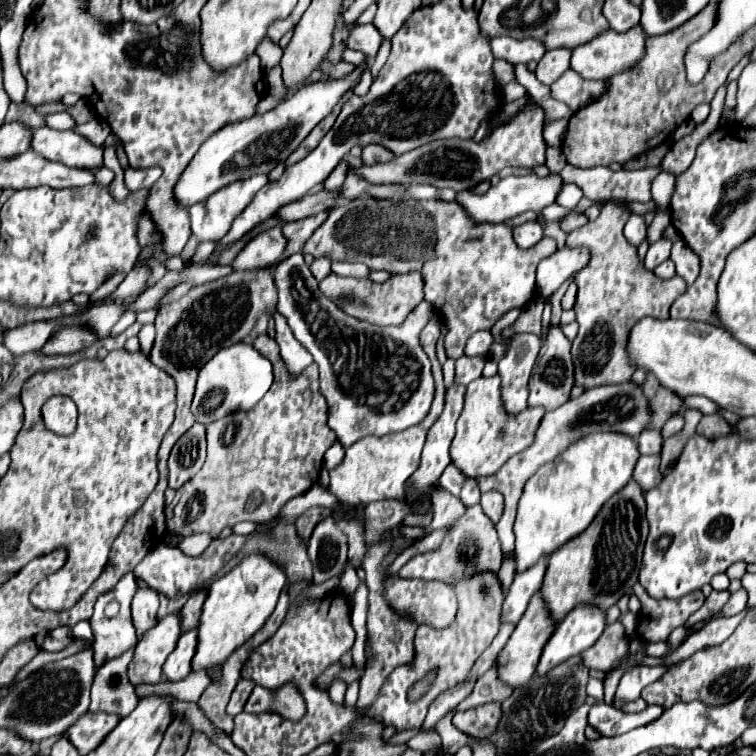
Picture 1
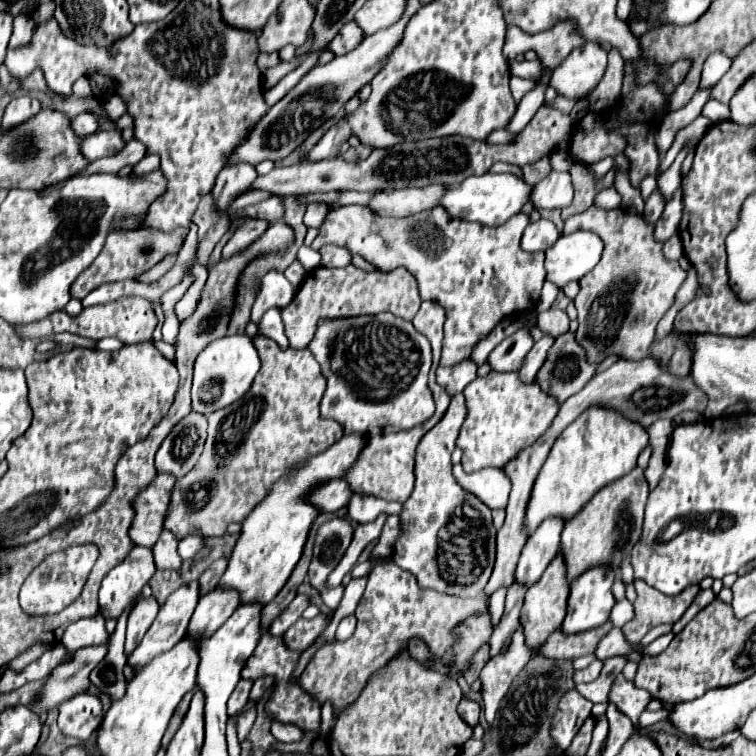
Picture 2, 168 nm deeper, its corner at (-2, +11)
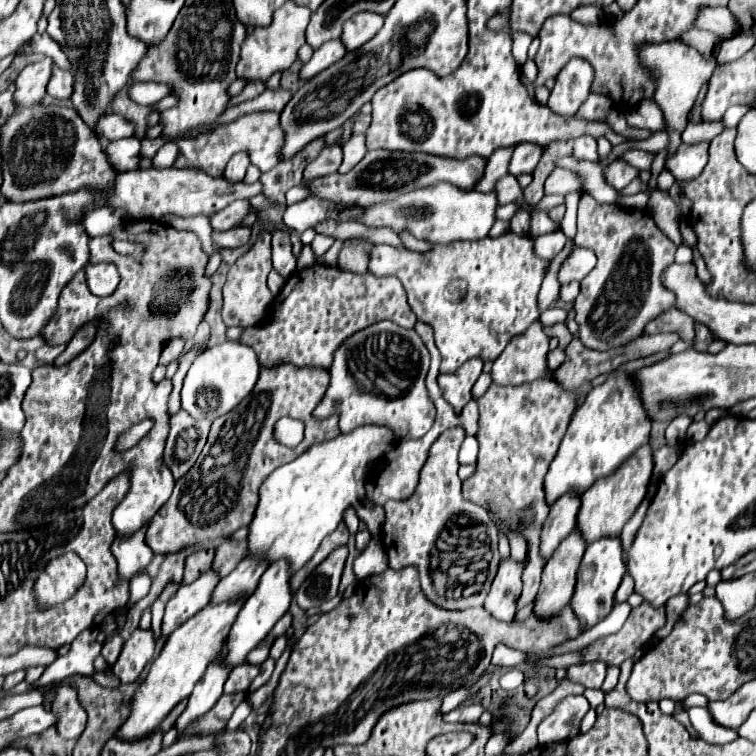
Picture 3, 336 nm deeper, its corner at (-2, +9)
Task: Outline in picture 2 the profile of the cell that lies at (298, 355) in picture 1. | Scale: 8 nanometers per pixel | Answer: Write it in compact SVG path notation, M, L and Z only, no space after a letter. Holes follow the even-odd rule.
M347 265L341 269L317 267L307 273L307 277L305 277L303 285L299 287L299 291L295 293L293 301L281 309L281 315L283 315L289 347L305 349L311 343L311 337L315 335L317 323L321 319L377 315L377 313L389 311L401 319L411 321L415 317L415 313L419 311L419 305L421 305L421 299L419 299L419 291L417 291L417 281L403 267L393 269L389 273L381 273L381 271L367 273L353 265Z

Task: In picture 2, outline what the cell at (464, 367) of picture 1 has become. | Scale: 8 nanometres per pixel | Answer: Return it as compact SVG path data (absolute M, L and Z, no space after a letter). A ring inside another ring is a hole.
M467 359L455 367L439 367L437 369L437 383L449 393L461 393L473 379L477 377L477 365Z

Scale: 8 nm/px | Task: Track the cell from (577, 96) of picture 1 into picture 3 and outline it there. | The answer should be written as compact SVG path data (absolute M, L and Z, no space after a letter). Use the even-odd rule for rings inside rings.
M699 7L695 27L711 31L717 37L731 39L735 35L735 17L727 7Z

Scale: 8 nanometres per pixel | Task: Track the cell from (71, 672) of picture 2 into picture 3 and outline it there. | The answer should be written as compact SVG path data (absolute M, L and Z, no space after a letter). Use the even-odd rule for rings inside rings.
M115 635L111 637L111 641L107 641L107 643L103 645L103 657L105 657L105 661L107 661L109 665L113 665L113 663L117 661L121 647L123 647L123 639L121 639L121 637L115 637Z

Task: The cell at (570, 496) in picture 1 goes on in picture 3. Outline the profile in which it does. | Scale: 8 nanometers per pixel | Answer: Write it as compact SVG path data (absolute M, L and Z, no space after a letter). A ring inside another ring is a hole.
M611 373L603 385L591 389L583 407L573 413L569 429L545 475L547 505L553 505L569 491L581 495L597 479L613 475L621 463L649 443L649 431L651 423L647 423L647 415L643 415L643 407L635 399L635 387L627 383L627 373Z

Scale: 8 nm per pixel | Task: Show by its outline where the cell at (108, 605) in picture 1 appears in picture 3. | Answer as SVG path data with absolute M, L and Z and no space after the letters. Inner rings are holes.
M145 529L137 531L133 537L117 537L111 551L119 563L121 581L131 581L137 573L147 569L155 557L151 547L145 543Z

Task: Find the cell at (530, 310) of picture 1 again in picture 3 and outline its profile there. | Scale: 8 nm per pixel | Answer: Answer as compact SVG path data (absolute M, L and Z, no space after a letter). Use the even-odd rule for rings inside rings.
M555 323L555 325L549 325L549 327L545 327L545 333L549 335L549 337L557 337L559 339L559 347L561 349L565 349L567 347L567 343L571 341L571 333L569 333L569 329L565 327L565 323Z

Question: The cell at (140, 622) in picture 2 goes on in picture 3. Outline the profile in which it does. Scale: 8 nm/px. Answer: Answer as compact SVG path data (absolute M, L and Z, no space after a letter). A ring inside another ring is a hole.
M137 627L131 637L123 643L121 655L117 663L111 667L111 671L121 679L121 683L137 681L143 667L155 653L155 637L153 629L141 629Z

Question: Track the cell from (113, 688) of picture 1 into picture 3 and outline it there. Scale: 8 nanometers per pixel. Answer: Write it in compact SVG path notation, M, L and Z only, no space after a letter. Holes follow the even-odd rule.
M141 571L137 577L133 577L129 581L129 605L135 605L139 599L143 599L149 593L149 587L151 587L151 579L147 571Z

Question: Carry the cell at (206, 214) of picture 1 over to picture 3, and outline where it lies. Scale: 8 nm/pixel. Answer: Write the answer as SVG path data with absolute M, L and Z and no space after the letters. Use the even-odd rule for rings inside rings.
M237 153L237 155L231 157L231 161L227 163L223 177L225 177L227 181L231 181L231 183L243 181L247 167L249 167L249 157L247 157L245 153Z

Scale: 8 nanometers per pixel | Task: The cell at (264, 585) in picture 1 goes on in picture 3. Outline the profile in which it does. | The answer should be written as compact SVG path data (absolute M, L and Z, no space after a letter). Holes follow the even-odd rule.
M359 427L347 435L339 435L331 441L309 447L297 459L277 467L259 489L259 505L247 535L247 557L257 557L267 563L279 559L289 561L289 573L297 573L317 551L319 541L332 533L342 520L343 509L353 505L357 517L362 520L373 539L355 559L353 571L357 581L383 573L387 563L387 551L378 535L385 519L385 511L365 499L365 477L375 459L391 451L395 437L387 427Z

